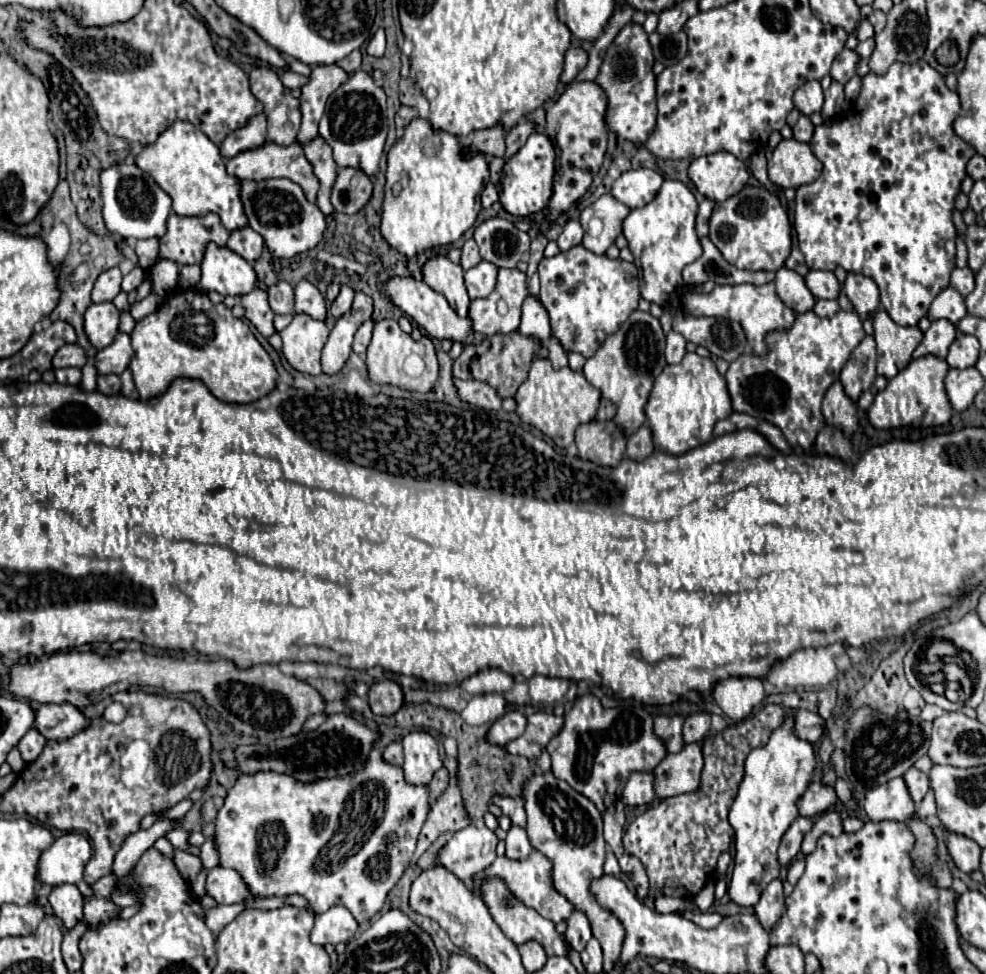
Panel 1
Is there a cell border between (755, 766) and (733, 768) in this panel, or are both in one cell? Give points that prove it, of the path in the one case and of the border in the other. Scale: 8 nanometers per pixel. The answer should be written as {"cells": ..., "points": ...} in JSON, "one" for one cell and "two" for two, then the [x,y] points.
{"cells":"two","points":[[739,788],[739,784],[743,781],[743,776],[745,775],[744,765],[747,756],[755,748],[760,748]]}

